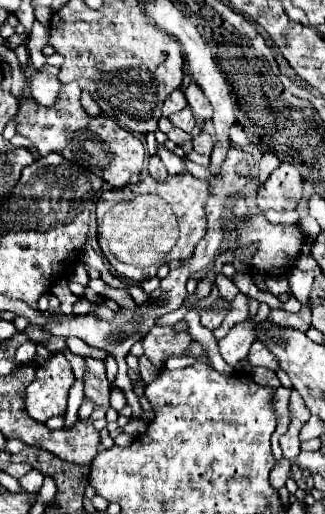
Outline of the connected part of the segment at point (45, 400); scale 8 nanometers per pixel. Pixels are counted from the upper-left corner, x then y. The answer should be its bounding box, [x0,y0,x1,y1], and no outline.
[25,353,75,423]

